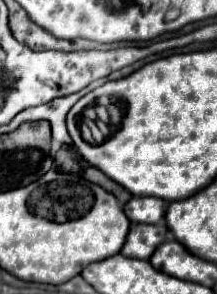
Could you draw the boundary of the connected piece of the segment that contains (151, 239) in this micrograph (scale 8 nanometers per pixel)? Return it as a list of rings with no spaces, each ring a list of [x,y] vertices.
[[[133,223],[129,229],[129,235],[127,235],[127,241],[121,249],[121,255],[133,257],[133,259],[149,259],[153,255],[153,251],[157,249],[157,245],[163,243],[165,235],[167,235],[165,223],[161,223],[161,225]]]

